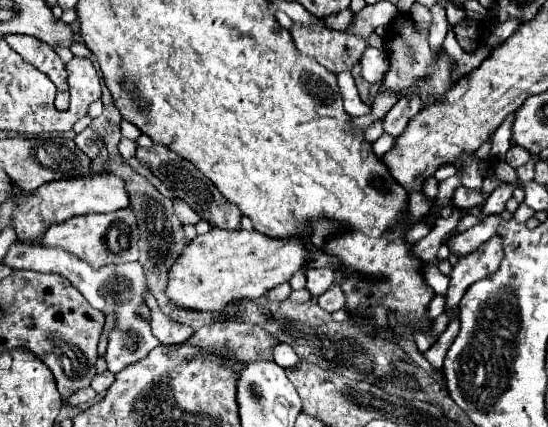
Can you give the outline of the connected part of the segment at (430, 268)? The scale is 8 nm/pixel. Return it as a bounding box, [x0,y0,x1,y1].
[424,263,450,295]

